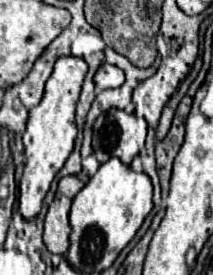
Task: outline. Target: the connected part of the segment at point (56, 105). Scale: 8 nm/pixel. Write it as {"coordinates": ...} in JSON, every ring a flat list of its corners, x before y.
{"coordinates":[[76,56,58,58,52,70,52,76,46,82,46,90,40,104,30,110,30,118,24,132,26,164,24,164,22,192,20,192,20,214,26,220,32,220,40,212,42,200,54,176,58,174,58,170,64,166,66,158,74,150,74,140,78,133,77,126,74,124,74,112,76,112,76,102,78,102,86,72,88,72,88,64,82,58,76,58]]}

